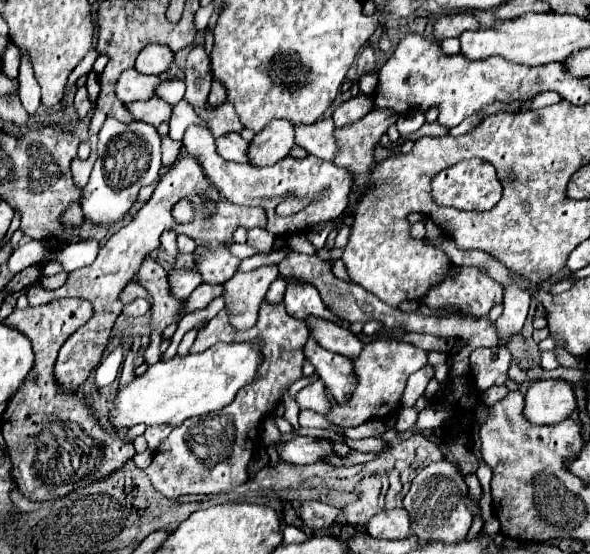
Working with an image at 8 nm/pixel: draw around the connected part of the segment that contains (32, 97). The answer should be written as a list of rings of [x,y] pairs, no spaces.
[[[21,50],[21,72],[19,72],[19,98],[23,108],[33,114],[37,112],[39,104],[41,104],[41,92],[39,92],[39,84],[35,82],[33,76],[33,66],[31,60],[27,58],[27,50]]]

